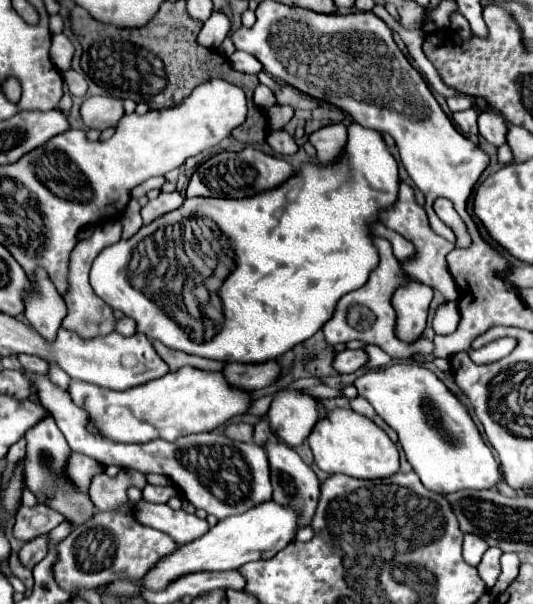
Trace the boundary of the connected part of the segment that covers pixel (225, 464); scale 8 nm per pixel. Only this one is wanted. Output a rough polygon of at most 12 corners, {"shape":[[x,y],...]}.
{"shape":[[23,371],[71,451],[169,477],[219,521],[271,499],[257,443],[199,433],[115,443],[47,375]]}

